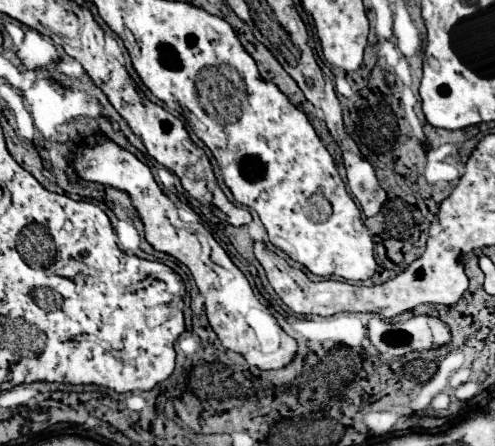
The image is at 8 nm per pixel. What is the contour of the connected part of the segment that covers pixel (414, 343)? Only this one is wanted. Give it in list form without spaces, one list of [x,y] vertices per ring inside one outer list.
[[[416,315],[408,321],[374,317],[368,323],[368,333],[372,345],[388,357],[402,357],[420,349],[436,349],[450,341],[448,325],[430,315]]]

